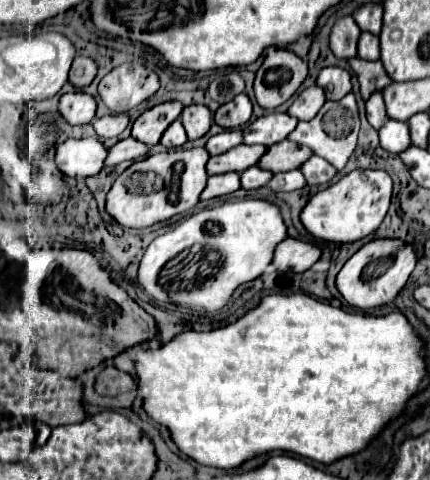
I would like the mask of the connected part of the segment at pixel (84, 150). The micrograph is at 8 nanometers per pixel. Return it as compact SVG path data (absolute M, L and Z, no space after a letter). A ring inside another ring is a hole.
M67 139L55 149L55 165L57 169L75 179L97 175L103 169L103 161L107 155L107 147L97 139Z

